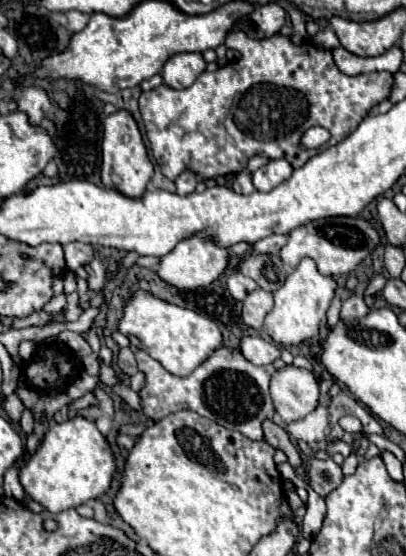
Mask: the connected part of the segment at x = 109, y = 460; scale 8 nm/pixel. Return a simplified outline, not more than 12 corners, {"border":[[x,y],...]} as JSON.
{"border":[[93,420],[49,426],[21,468],[57,514],[105,494],[115,458]]}

